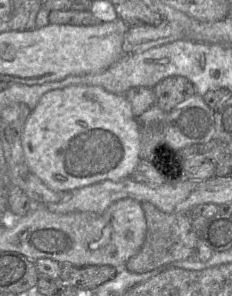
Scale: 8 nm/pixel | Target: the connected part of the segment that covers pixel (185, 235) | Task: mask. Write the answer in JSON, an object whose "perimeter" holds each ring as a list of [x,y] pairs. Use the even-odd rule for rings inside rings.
{"perimeter":[[[140,202],[144,211],[147,231],[139,252],[125,264],[132,273],[144,273],[164,264],[190,259],[196,246],[198,235],[194,231],[188,214],[165,213],[149,202]]]}

